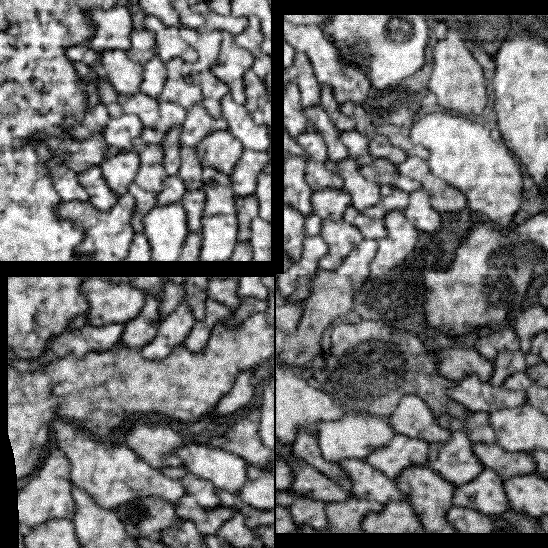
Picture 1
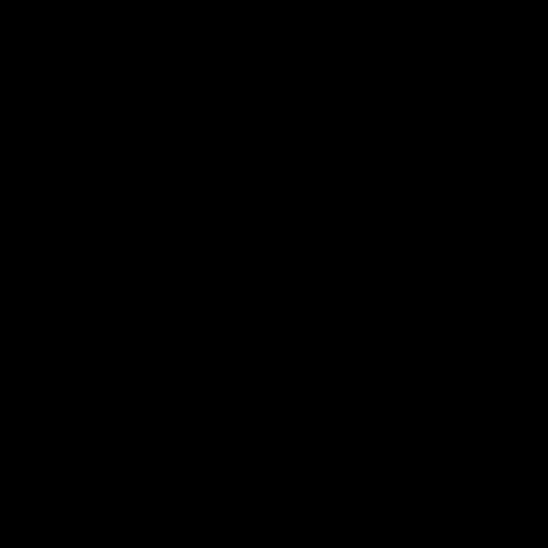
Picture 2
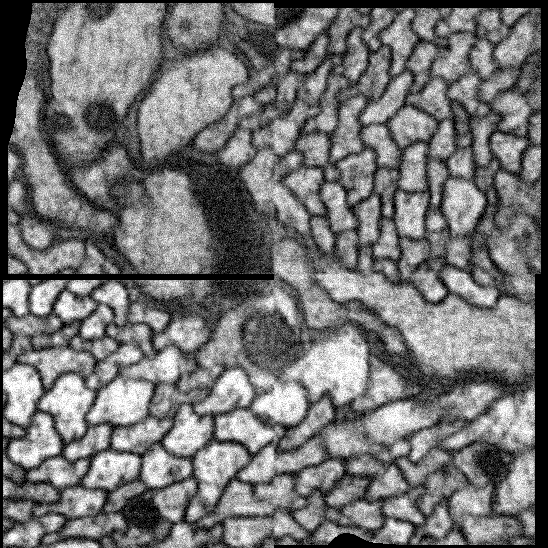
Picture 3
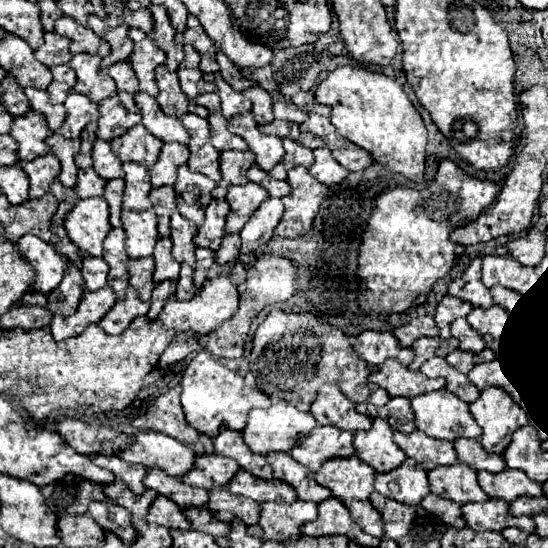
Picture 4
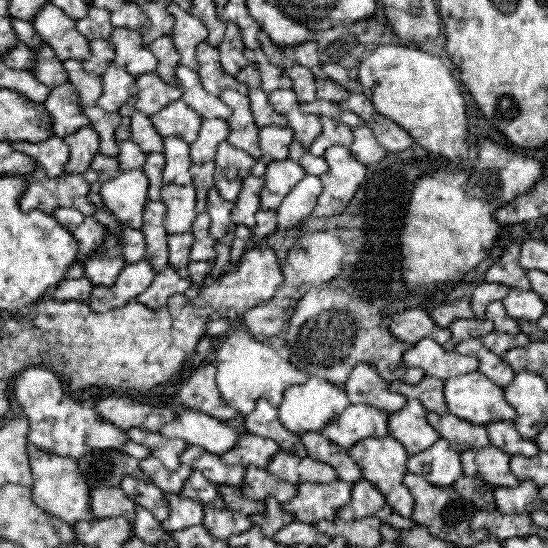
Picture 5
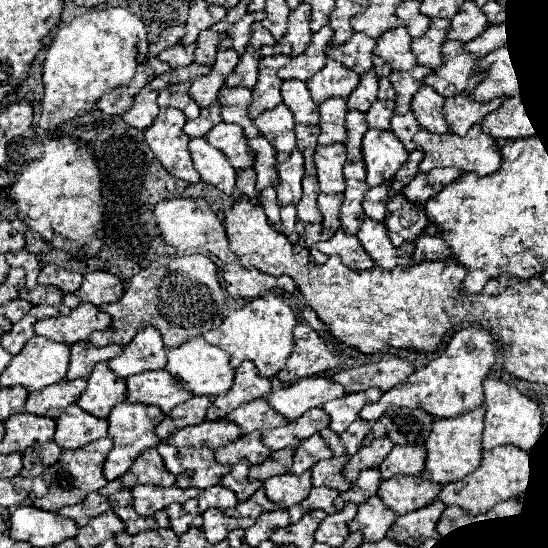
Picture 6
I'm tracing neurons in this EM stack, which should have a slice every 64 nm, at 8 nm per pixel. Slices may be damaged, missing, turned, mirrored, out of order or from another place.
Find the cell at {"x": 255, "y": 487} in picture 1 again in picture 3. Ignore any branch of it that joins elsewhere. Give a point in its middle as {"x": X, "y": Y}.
{"x": 349, "y": 439}

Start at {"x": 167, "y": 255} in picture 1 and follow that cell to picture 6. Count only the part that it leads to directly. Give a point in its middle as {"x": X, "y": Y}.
{"x": 384, "y": 155}

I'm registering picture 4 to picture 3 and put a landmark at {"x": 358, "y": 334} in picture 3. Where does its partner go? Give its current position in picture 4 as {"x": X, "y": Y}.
{"x": 190, "y": 365}

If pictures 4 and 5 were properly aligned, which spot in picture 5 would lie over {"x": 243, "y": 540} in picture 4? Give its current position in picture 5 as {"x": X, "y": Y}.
{"x": 274, "y": 519}

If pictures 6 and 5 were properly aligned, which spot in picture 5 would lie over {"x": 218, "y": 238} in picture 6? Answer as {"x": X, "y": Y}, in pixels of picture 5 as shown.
{"x": 293, "y": 274}

